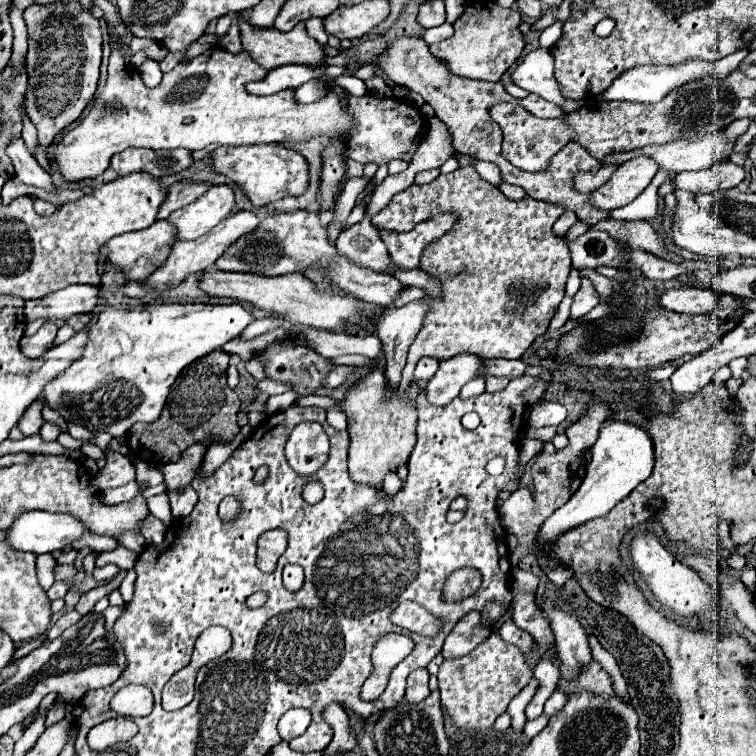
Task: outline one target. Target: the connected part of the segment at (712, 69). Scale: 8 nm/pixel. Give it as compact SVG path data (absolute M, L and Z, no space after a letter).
M741 48L739 52L733 52L731 56L725 56L717 62L699 62L699 60L691 60L691 62L685 62L685 64L679 64L675 68L669 68L669 66L635 66L635 68L629 68L627 72L619 74L611 86L597 96L597 100L621 100L621 102L643 102L643 104L653 104L653 102L659 102L663 96L667 96L667 92L671 92L673 88L685 84L685 82L691 82L691 80L697 80L697 78L703 78L705 74L717 74L719 78L725 78L729 72L737 70L741 60L747 56L747 48Z

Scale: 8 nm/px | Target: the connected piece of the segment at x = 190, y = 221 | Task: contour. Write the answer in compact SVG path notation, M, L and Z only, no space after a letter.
M211 186L209 192L199 196L199 200L195 200L191 206L175 210L167 218L167 222L175 228L175 240L195 240L201 234L207 234L221 220L225 220L229 216L229 212L233 210L233 206L235 206L235 198L233 198L233 190L229 186Z

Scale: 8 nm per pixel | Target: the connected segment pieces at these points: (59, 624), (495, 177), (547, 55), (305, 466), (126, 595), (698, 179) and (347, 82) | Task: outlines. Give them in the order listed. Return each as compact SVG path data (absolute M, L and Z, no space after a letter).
M65 612L55 624L53 624L53 628L49 630L49 640L55 640L63 630L67 630L71 624L75 624L77 620L79 620L81 616L77 614L77 612Z
M477 160L475 164L473 164L473 168L479 172L479 176L483 178L483 180L487 180L489 184L493 184L493 186L499 186L503 180L501 180L501 174L499 174L499 168L495 168L495 164L491 164L491 162L481 162L481 160Z
M538 48L530 52L511 72L511 80L523 90L539 94L549 102L555 102L563 108L565 114L577 110L583 104L579 100L563 98L559 84L554 78L554 58L550 50Z
M301 422L289 436L287 460L301 476L313 476L329 454L329 440L317 422Z
M125 574L123 582L119 586L119 592L121 592L121 596L123 596L125 602L129 602L131 596L133 596L133 584L135 584L135 574Z
M721 162L717 166L699 172L681 172L675 176L675 186L695 194L707 194L717 190L729 190L743 182L743 168L733 162Z
M341 76L341 78L335 78L335 82L339 86L343 86L351 96L361 96L364 94L363 92L367 92L363 80L359 80L355 76Z

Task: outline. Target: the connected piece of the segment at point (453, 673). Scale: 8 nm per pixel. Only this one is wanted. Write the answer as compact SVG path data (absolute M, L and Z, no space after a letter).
M493 632L471 654L463 658L445 659L439 668L439 692L441 704L453 718L457 728L487 730L495 718L507 710L507 704L519 694L519 690L533 678L533 670L525 664L525 654L513 644L501 640Z

